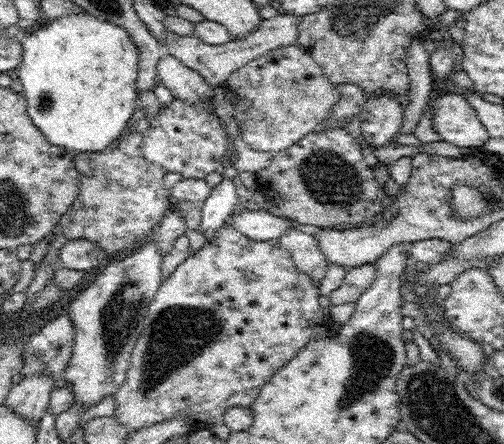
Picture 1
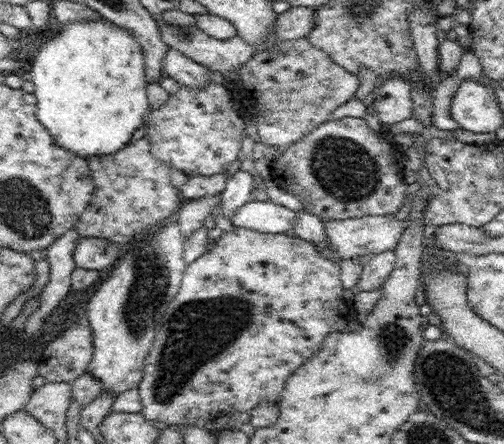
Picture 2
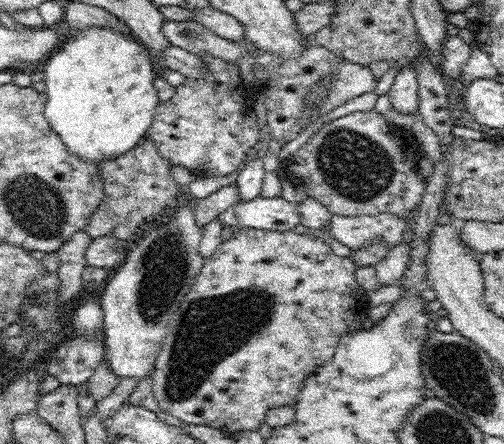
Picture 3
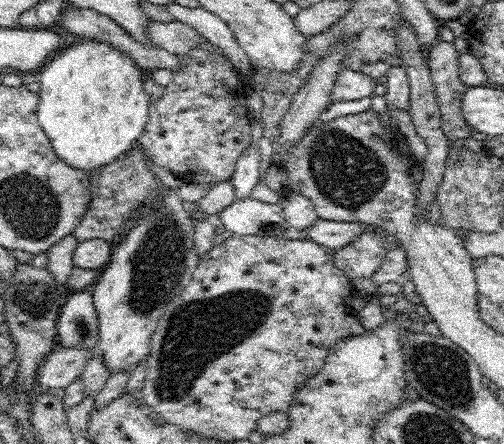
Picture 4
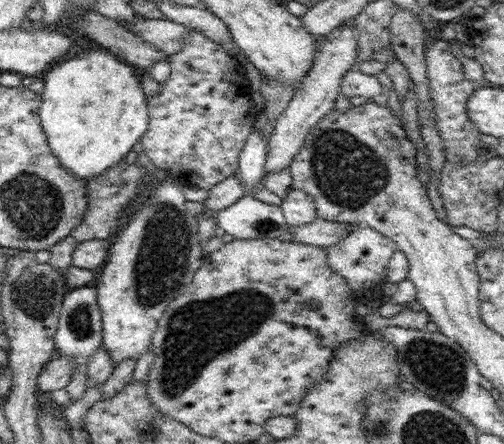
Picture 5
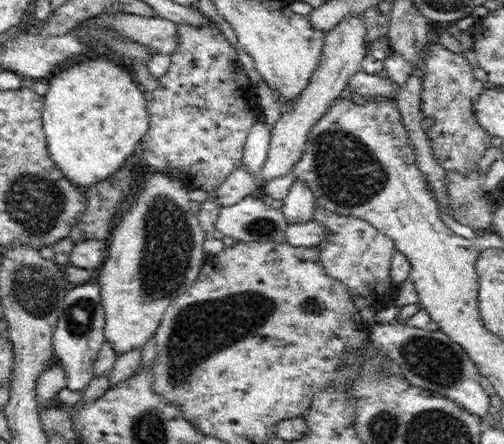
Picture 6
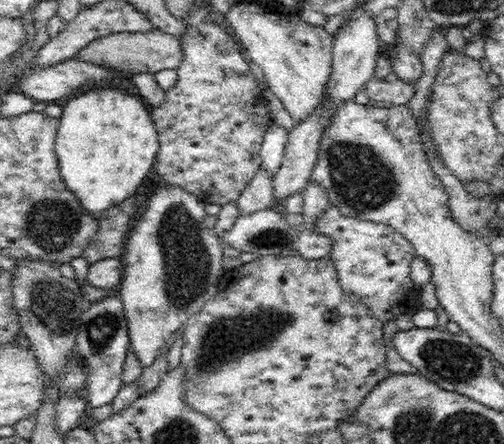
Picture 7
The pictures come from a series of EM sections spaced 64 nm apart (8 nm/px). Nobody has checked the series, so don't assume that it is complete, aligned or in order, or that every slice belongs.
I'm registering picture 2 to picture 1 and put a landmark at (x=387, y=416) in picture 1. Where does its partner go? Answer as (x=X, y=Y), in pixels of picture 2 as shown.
(x=409, y=403)

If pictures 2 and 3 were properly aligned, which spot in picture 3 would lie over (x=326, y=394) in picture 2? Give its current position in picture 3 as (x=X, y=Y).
(x=338, y=390)

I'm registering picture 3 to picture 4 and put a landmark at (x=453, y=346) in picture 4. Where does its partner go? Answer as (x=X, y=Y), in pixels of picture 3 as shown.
(x=465, y=340)

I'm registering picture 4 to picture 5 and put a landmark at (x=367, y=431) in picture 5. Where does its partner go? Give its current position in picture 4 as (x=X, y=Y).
(x=367, y=431)

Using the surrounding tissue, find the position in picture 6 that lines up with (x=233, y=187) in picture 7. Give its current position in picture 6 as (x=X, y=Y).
(x=220, y=174)

